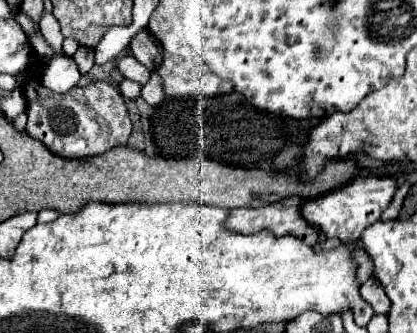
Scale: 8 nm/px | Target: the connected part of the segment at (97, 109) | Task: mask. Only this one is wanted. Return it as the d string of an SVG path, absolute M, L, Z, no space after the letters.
M34 53L30 67L24 71L26 81L22 83L22 93L26 97L26 133L32 139L42 141L54 155L66 159L84 159L110 151L112 147L126 145L132 121L128 117L122 95L106 81L96 81L88 87L74 87L68 93L54 93L40 83L44 61Z

